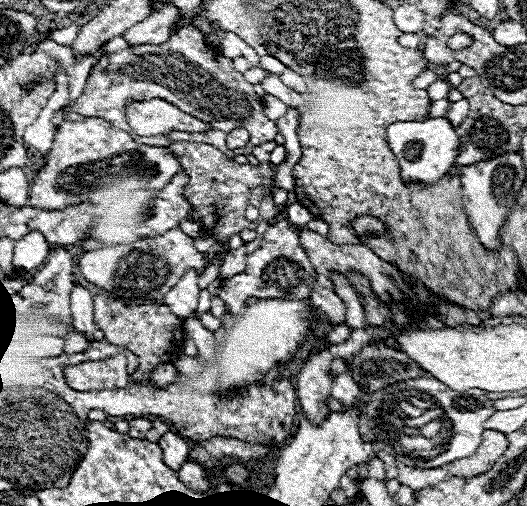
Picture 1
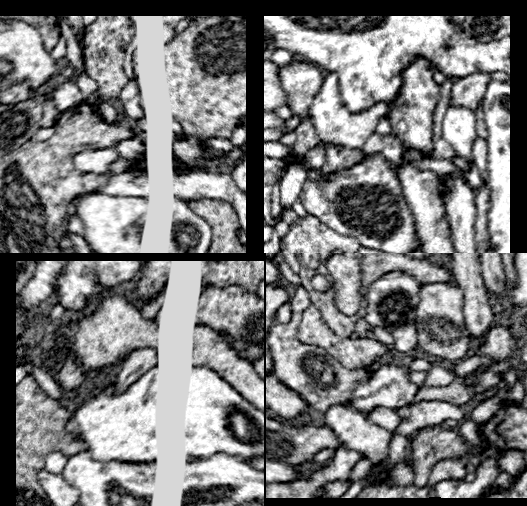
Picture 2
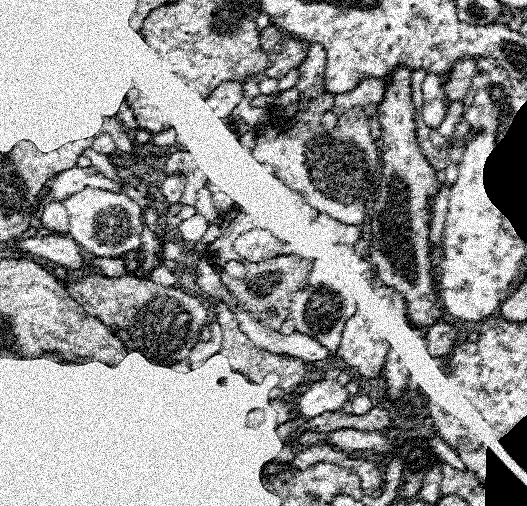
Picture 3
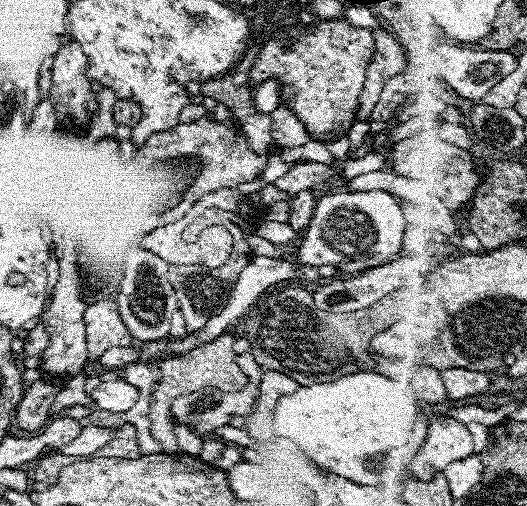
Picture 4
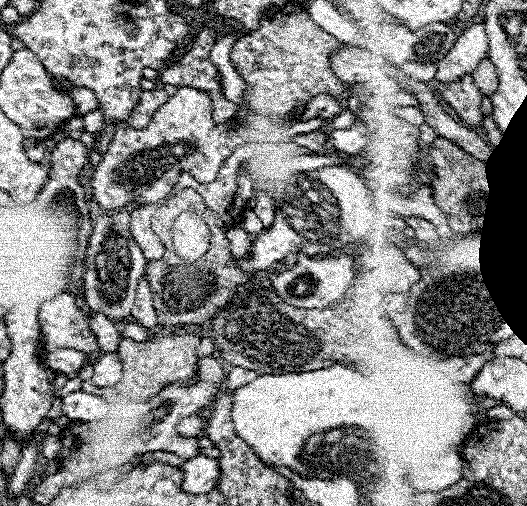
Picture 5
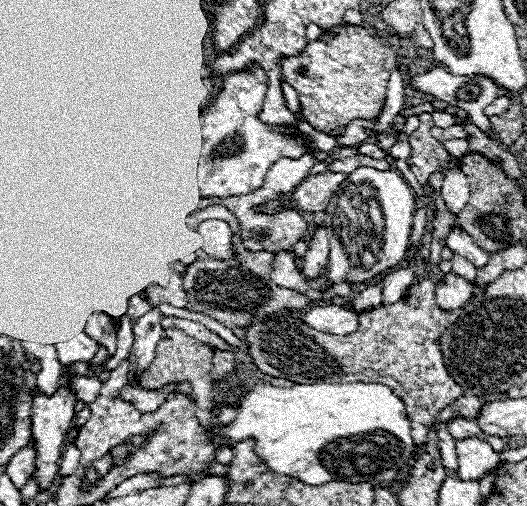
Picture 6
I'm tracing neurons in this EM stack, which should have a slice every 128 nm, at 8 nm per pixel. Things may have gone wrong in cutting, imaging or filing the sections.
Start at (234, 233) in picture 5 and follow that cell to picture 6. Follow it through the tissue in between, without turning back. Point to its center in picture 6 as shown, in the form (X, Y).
(287, 275)

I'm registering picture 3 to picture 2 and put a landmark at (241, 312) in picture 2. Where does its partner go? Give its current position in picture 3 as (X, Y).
(140, 305)

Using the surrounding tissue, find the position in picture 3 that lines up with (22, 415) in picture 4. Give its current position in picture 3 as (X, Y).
(418, 424)

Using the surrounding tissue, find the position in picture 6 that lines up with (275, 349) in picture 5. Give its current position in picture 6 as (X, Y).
(314, 364)

